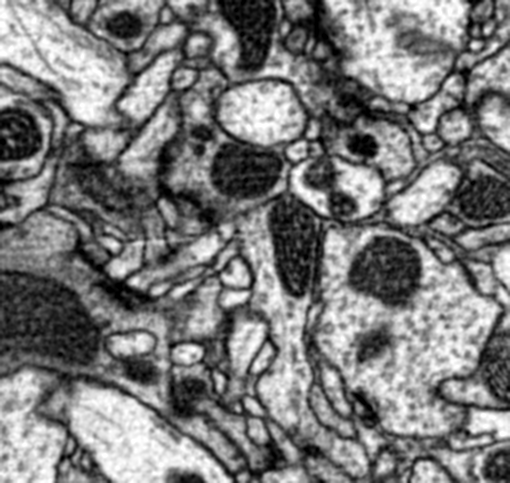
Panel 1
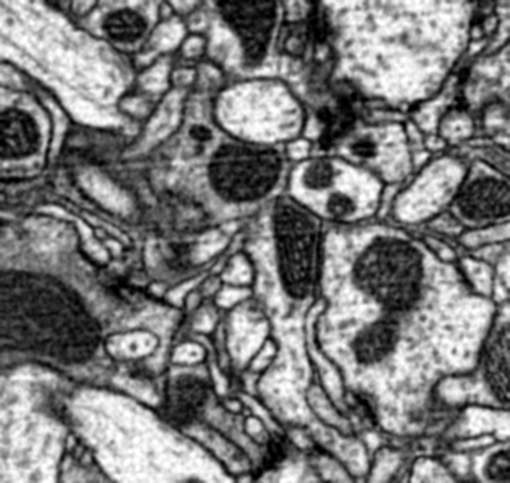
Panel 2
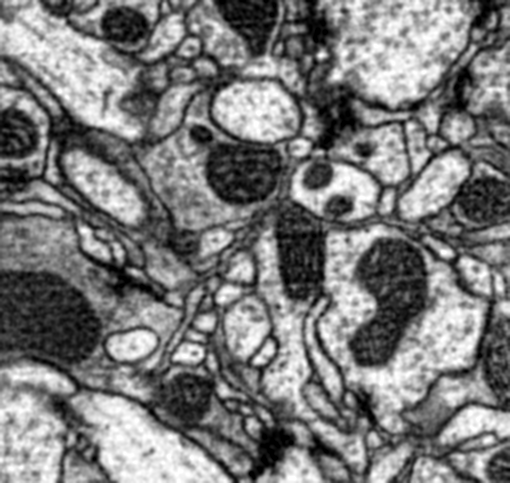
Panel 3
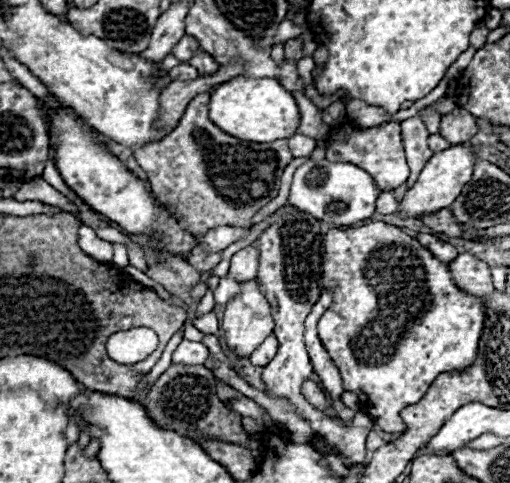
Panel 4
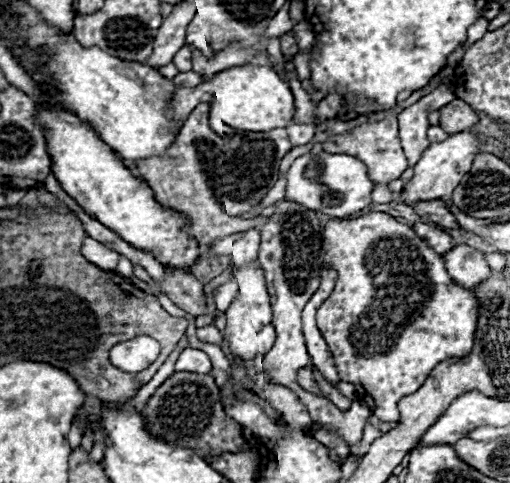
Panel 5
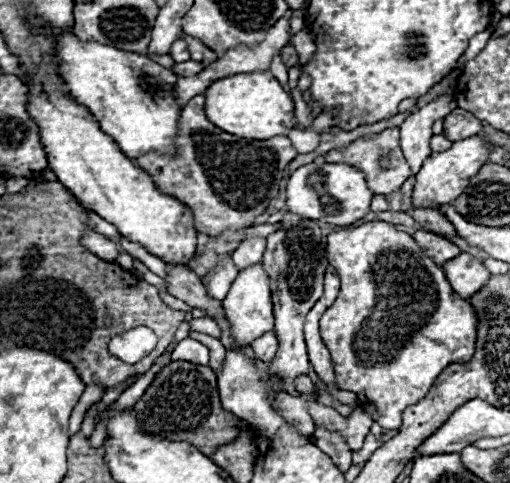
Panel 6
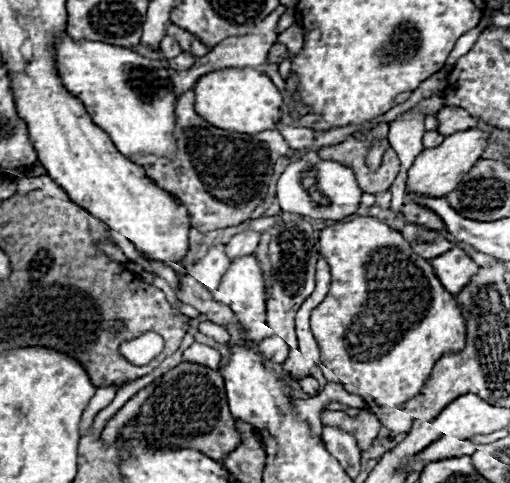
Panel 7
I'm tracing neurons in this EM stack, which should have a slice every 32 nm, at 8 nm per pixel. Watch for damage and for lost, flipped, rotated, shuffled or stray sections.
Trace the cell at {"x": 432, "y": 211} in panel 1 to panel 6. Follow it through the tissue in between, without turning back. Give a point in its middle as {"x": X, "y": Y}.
{"x": 446, "y": 175}

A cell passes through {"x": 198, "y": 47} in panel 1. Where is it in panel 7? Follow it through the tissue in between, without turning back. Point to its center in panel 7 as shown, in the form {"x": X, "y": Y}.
{"x": 169, "y": 47}

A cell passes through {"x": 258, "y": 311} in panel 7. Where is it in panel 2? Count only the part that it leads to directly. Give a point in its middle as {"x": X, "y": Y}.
{"x": 246, "y": 329}

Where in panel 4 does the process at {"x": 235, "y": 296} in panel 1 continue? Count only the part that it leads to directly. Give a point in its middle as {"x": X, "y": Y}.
{"x": 227, "y": 287}

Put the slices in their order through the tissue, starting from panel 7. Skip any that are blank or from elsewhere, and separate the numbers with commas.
7, 6, 5, 4, 3, 2, 1

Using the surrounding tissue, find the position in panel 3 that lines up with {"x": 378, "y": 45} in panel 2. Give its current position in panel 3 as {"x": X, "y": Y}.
{"x": 378, "y": 45}

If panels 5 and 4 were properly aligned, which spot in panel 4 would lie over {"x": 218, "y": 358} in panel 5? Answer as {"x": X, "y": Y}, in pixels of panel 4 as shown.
{"x": 216, "y": 349}

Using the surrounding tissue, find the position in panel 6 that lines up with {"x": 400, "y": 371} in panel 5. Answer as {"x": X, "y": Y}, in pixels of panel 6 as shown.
{"x": 402, "y": 380}

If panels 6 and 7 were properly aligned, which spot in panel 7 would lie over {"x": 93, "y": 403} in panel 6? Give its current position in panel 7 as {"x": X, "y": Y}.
{"x": 102, "y": 407}

